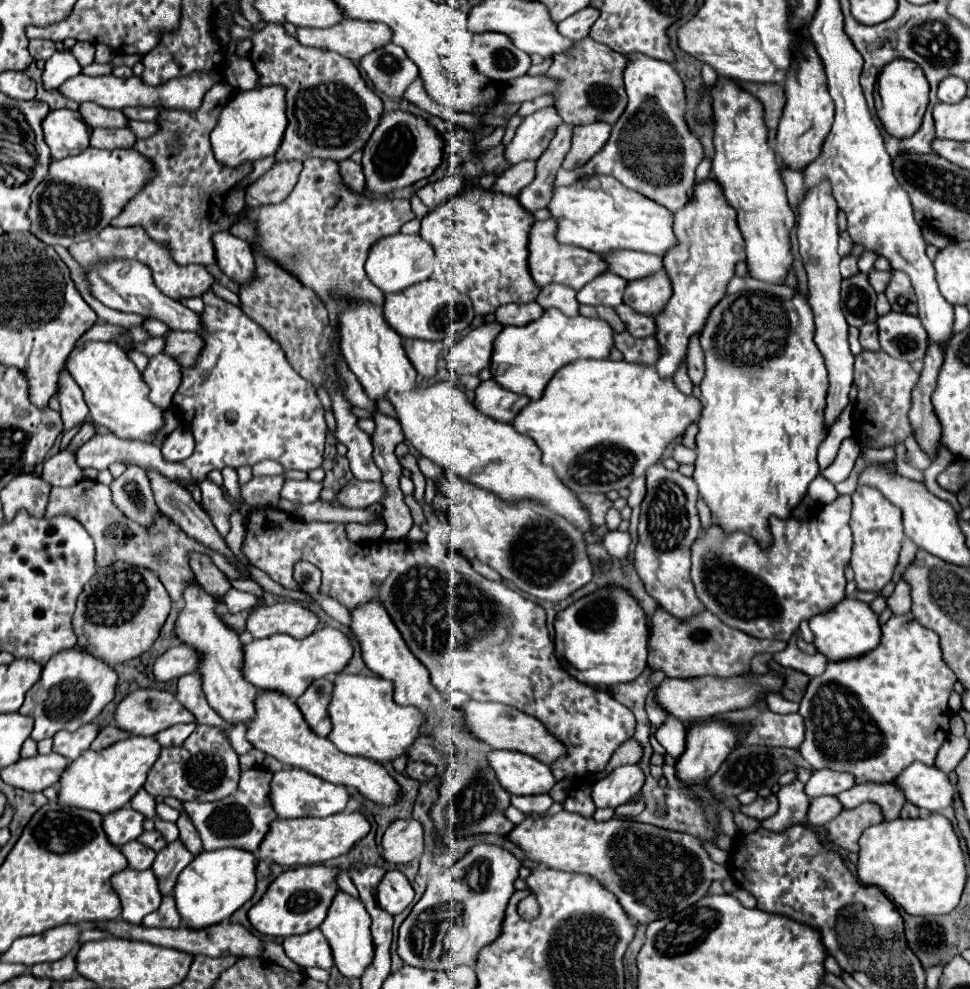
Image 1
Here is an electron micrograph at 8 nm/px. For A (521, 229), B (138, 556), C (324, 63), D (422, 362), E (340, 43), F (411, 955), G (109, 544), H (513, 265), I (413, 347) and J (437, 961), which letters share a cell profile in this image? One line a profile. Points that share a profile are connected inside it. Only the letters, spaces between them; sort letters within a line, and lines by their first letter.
A H
B G
C
D I
E
F J

